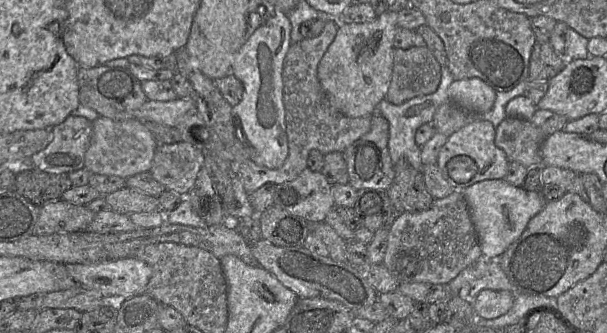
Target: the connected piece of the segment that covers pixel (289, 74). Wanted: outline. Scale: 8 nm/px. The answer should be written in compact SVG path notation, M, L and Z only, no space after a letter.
M338 20L326 22L319 36L292 43L283 61L283 104L289 154L278 169L269 169L246 160L238 165L238 173L246 192L252 193L265 184L279 185L296 179L307 167L311 150L322 154L342 152L371 128L371 116L350 118L335 110L329 103L317 76L320 60L338 31Z

